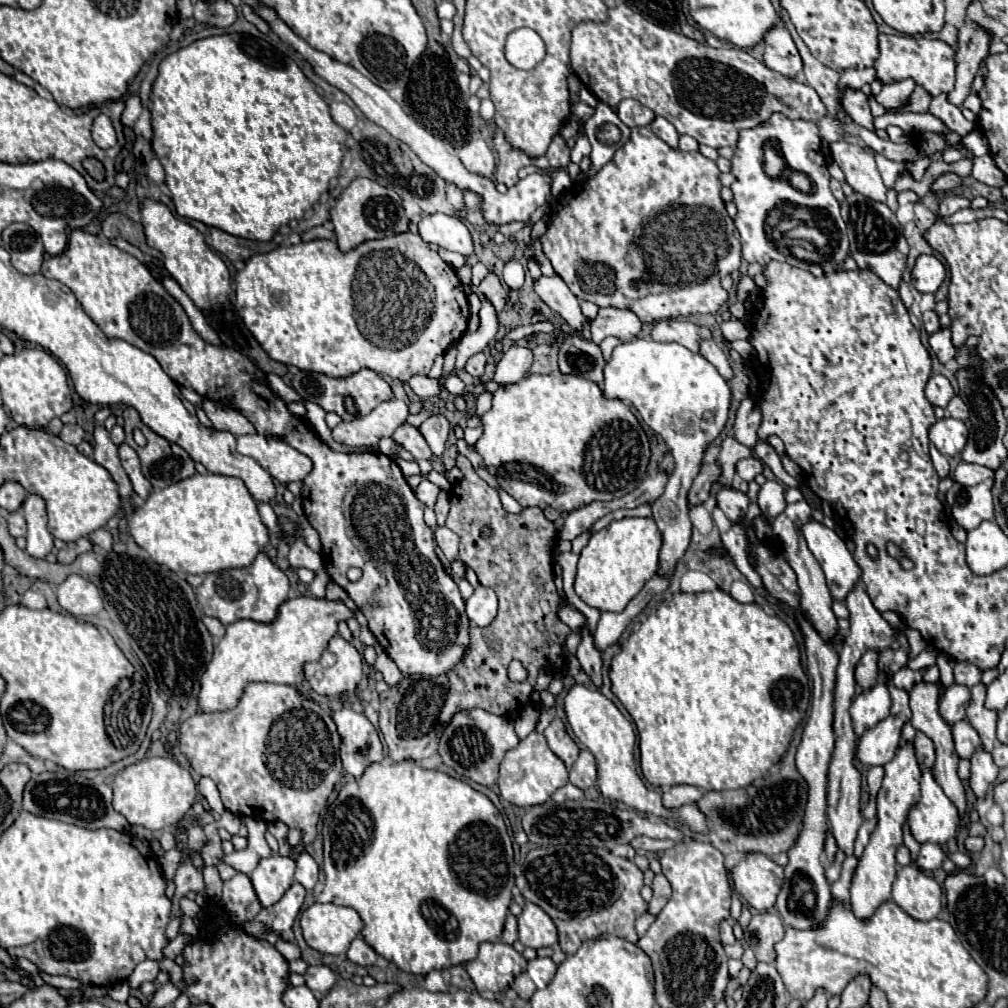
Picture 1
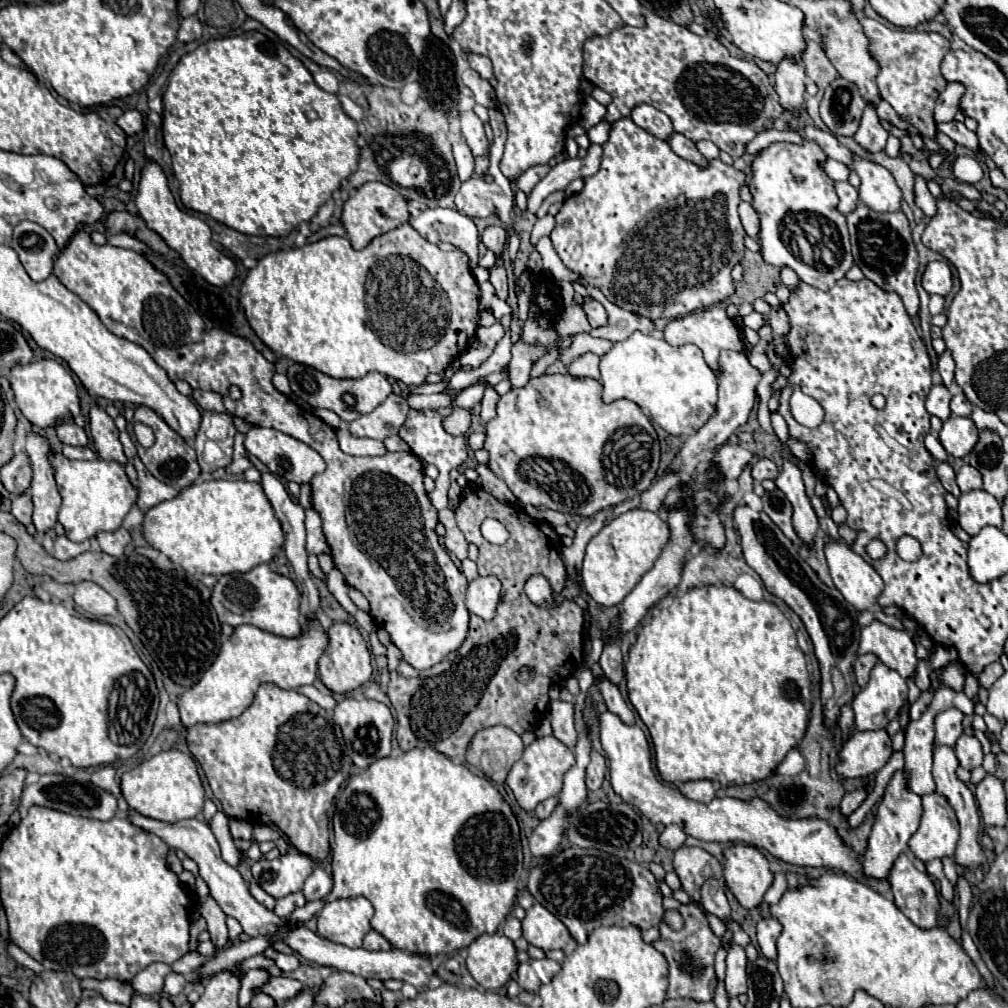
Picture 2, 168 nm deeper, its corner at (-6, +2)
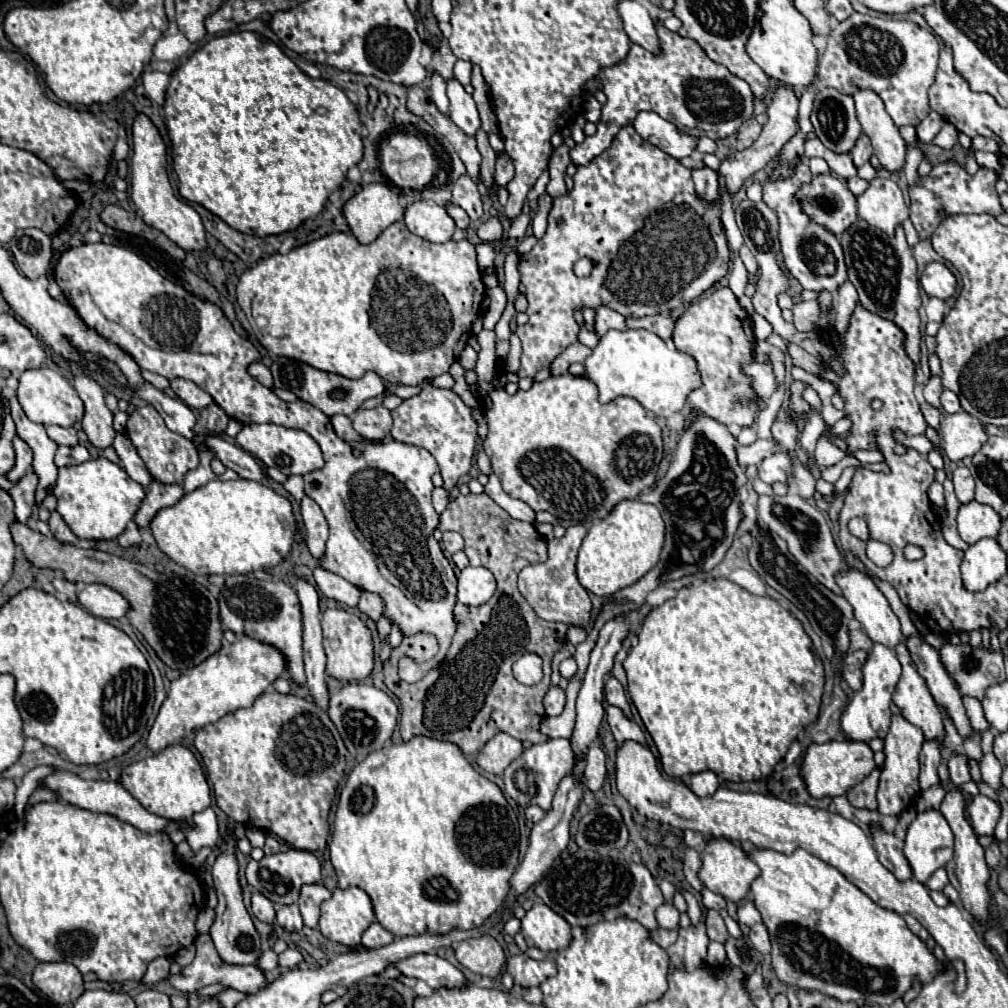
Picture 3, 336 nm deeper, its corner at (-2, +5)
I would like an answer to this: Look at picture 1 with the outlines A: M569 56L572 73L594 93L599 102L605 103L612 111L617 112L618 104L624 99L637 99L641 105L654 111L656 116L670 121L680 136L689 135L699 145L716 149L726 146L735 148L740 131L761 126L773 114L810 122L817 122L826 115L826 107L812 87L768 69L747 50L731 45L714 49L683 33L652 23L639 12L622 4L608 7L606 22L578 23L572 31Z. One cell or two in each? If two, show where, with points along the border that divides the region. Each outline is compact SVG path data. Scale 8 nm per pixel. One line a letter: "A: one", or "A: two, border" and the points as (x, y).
A: one

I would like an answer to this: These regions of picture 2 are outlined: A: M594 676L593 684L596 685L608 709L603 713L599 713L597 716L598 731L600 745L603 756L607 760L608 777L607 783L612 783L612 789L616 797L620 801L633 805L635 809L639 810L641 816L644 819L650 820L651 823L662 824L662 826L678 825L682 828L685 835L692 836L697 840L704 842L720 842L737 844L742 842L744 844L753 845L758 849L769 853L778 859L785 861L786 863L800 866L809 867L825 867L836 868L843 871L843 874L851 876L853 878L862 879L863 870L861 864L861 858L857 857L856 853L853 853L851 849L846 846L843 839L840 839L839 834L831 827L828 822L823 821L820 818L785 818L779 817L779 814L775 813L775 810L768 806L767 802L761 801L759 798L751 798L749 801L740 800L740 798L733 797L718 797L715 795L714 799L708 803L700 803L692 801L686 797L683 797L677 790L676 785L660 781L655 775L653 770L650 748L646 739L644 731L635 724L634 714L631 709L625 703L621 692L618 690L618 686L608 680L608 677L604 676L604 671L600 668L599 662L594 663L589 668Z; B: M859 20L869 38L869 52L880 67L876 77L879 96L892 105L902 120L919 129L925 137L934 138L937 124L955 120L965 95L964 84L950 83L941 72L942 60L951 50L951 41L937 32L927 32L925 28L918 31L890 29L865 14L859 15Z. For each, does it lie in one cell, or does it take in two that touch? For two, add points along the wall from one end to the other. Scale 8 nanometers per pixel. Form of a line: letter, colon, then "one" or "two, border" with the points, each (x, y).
A: two, border (608, 708), (625, 723), (634, 724)
B: two, border (949, 82), (935, 99), (932, 117), (937, 123)

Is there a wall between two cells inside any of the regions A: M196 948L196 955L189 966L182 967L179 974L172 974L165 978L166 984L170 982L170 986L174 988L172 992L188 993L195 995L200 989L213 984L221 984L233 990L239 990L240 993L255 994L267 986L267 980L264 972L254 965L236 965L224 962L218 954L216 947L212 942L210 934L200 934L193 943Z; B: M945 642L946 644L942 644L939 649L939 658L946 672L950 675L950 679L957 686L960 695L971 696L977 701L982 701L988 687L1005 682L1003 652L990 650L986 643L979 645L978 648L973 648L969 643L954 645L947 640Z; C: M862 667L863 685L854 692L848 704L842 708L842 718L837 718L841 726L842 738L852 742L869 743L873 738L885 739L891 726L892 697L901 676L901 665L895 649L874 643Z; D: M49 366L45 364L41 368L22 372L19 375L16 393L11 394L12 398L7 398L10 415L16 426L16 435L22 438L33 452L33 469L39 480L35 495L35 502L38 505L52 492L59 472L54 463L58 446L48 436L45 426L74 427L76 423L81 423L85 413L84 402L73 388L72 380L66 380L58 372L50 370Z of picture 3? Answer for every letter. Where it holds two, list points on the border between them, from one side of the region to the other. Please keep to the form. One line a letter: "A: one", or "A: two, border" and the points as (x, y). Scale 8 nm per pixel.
A: one
B: one
C: one
D: two, border (16, 393), (16, 399), (23, 411), (33, 421), (44, 426)

